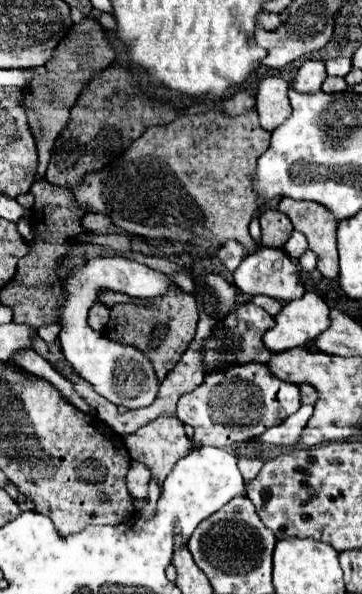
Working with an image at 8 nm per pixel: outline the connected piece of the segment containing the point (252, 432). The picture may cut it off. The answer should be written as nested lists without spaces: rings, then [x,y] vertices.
[[[266,363],[232,365],[226,371],[206,373],[202,385],[184,393],[178,401],[178,419],[194,429],[194,445],[230,447],[258,439],[266,429],[280,425],[300,409],[300,389],[274,377]]]

